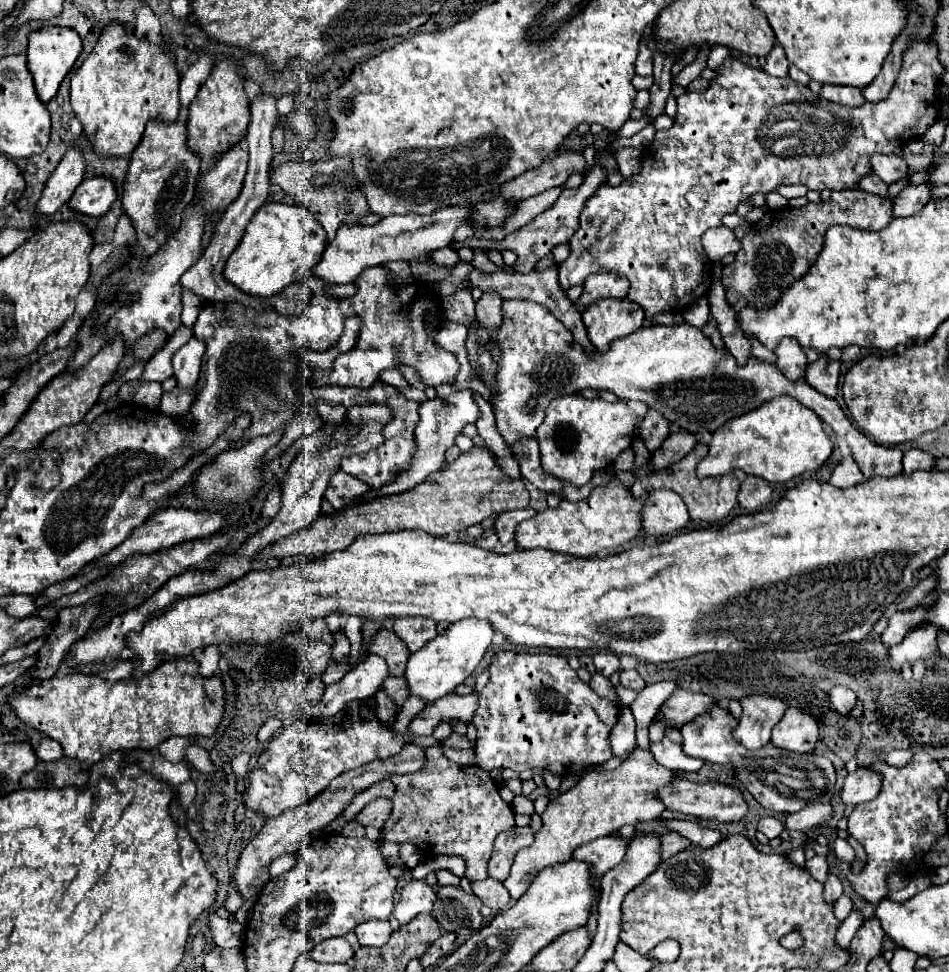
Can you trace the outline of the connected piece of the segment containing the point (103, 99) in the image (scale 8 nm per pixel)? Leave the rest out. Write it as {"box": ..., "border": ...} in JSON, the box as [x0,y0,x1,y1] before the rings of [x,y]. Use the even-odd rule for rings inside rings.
{"box":[70,20,180,156],"border":[[[112,20],[102,30],[94,50],[72,74],[70,104],[98,154],[130,156],[148,120],[160,116],[166,122],[174,122],[178,118],[178,82],[180,74],[162,44],[140,38],[132,28]]]}

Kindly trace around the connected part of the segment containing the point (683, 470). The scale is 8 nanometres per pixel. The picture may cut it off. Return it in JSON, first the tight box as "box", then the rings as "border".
{"box":[634,452,744,522],"border":[[[690,452],[686,458],[682,458],[678,464],[674,464],[674,474],[650,474],[646,478],[638,478],[636,484],[634,484],[634,494],[636,496],[642,496],[646,490],[652,490],[652,488],[668,488],[668,490],[674,490],[676,494],[682,496],[684,504],[688,506],[688,512],[690,512],[690,518],[692,520],[706,520],[706,522],[716,522],[716,520],[722,520],[730,514],[730,510],[734,508],[736,504],[736,492],[744,480],[742,472],[738,476],[738,486],[708,486],[708,494],[704,494],[704,486],[698,476],[696,476],[696,462],[700,460],[700,454],[696,452]]]}

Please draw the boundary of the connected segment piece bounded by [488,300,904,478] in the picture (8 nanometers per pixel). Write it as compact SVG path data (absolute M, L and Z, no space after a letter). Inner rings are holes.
M502 300L502 324L496 330L494 342L500 348L500 360L494 374L496 388L490 392L488 402L496 416L496 428L510 450L524 438L534 438L552 398L578 394L584 388L612 390L622 400L640 400L664 414L668 422L676 422L696 436L716 432L724 422L752 412L776 396L788 394L814 410L848 442L852 458L866 478L894 478L902 474L904 452L868 440L844 416L834 398L816 392L804 378L796 382L784 378L774 364L756 356L750 356L746 364L738 364L730 352L714 348L710 338L688 322L640 328L612 342L606 354L586 358L584 350L572 342L566 326L558 318L552 318L552 312L544 310L544 306L528 300Z

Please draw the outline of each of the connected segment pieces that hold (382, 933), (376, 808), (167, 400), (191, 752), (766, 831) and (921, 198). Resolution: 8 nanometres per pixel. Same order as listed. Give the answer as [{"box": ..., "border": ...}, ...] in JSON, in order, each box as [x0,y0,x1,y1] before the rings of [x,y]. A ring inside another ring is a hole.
[{"box":[356,920,392,946],"border":[[[368,920],[368,922],[362,922],[360,926],[356,926],[356,936],[358,936],[358,942],[362,946],[384,946],[392,934],[392,928],[390,928],[390,922],[388,920]]]},{"box":[356,798,390,828],"border":[[[378,798],[378,800],[372,800],[370,804],[366,804],[362,808],[362,812],[356,816],[356,824],[360,826],[374,826],[374,828],[382,828],[382,824],[388,820],[388,814],[390,814],[390,802],[386,798]]]},{"box":[160,388,194,416],"border":[[[174,388],[172,392],[164,394],[162,400],[160,400],[160,412],[166,414],[166,416],[182,416],[190,410],[190,404],[194,400],[194,390],[180,390],[180,388]]]},{"box":[186,744,212,774],"border":[[[190,744],[188,748],[186,748],[186,760],[196,768],[196,770],[200,770],[202,774],[212,774],[212,762],[210,762],[210,754],[204,750],[204,748],[200,748],[200,746],[196,746],[196,744]]]},{"box":[758,816,784,838],"border":[[[766,816],[766,818],[762,818],[762,820],[758,822],[758,830],[760,830],[764,836],[768,836],[768,838],[776,838],[776,836],[782,834],[784,824],[782,824],[782,820],[778,820],[778,818],[774,818],[774,816]]]},{"box":[894,184,932,216],"border":[[[908,184],[894,200],[894,216],[912,216],[932,198],[932,184]]]}]

